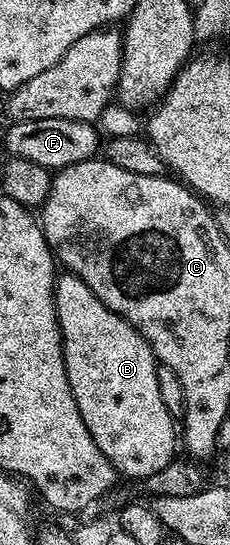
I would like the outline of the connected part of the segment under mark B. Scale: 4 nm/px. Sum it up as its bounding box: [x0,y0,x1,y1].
[53,272,179,479]

